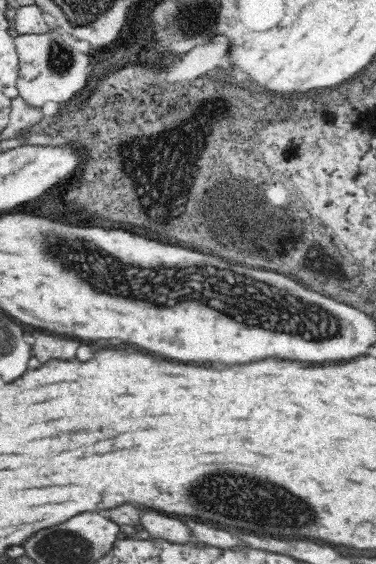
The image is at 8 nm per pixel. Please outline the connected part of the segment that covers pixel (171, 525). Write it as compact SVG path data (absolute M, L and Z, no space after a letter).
M153 510L138 514L137 527L149 532L155 538L165 538L165 540L175 540L175 542L194 541L187 525L177 518L171 518Z

